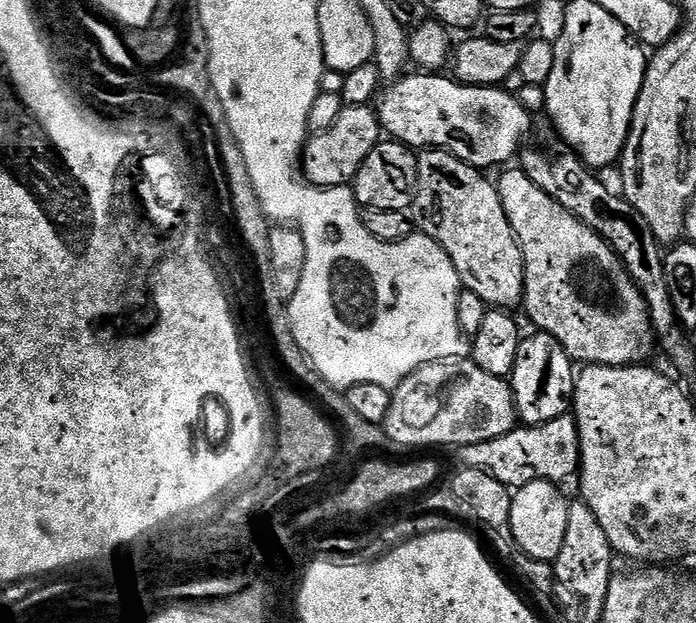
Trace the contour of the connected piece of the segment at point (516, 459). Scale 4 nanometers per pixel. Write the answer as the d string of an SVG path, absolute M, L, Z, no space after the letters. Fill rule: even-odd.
M559 416L545 424L517 426L504 437L461 447L458 454L464 459L463 467L482 470L498 478L508 490L521 488L535 480L561 482L571 476L573 479L580 466L580 429L574 416Z

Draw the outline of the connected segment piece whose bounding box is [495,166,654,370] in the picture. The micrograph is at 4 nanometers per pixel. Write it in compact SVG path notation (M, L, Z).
M512 166L500 176L500 180L495 181L498 194L502 198L502 210L506 210L506 218L510 222L510 226L514 230L516 240L520 244L520 249L524 255L524 302L523 311L528 311L528 316L537 325L539 331L550 334L554 338L558 338L558 342L566 350L566 354L574 362L580 360L584 364L605 364L608 370L619 370L629 366L640 366L652 356L652 344L654 348L654 333L652 330L652 318L648 313L648 304L644 301L644 295L640 293L640 287L630 278L630 274L624 269L624 261L616 255L613 248L605 242L600 235L590 226L586 226L578 218L574 218L574 214L570 214L570 210L566 210L558 202L554 202L554 198L550 198L550 194L546 194L534 182L530 182L530 178L519 167Z

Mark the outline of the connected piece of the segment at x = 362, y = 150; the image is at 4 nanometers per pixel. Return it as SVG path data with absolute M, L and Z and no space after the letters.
M363 104L345 106L330 130L309 135L302 153L302 176L315 188L339 188L355 180L366 154L382 139L379 115Z

